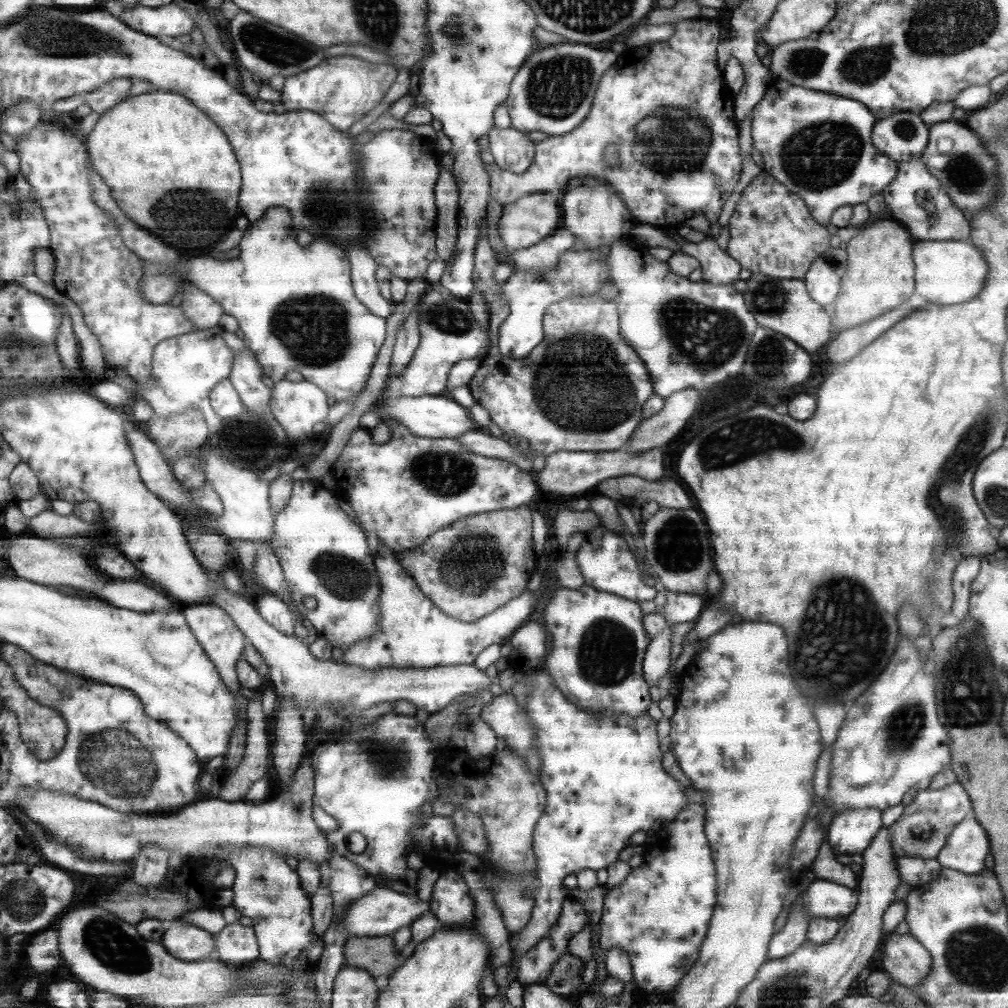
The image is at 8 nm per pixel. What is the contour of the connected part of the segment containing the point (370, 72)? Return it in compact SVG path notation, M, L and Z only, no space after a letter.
M355 56L326 58L312 70L285 79L281 103L288 112L311 110L323 115L332 126L348 132L348 128L360 120L366 112L376 108L376 104L386 96L398 71L385 63L371 63Z

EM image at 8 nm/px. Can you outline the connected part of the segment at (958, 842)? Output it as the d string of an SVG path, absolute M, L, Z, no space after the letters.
M964 819L949 834L937 856L942 867L975 875L984 870L984 859L991 841L984 827L975 819Z

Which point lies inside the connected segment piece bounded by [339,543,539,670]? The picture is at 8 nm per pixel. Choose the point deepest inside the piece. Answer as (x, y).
(413, 633)

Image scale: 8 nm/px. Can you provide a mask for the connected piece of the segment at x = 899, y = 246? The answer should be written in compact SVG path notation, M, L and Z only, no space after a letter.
M891 217L877 219L847 242L848 270L834 306L829 307L835 334L870 322L910 299L914 294L913 248L910 231Z

